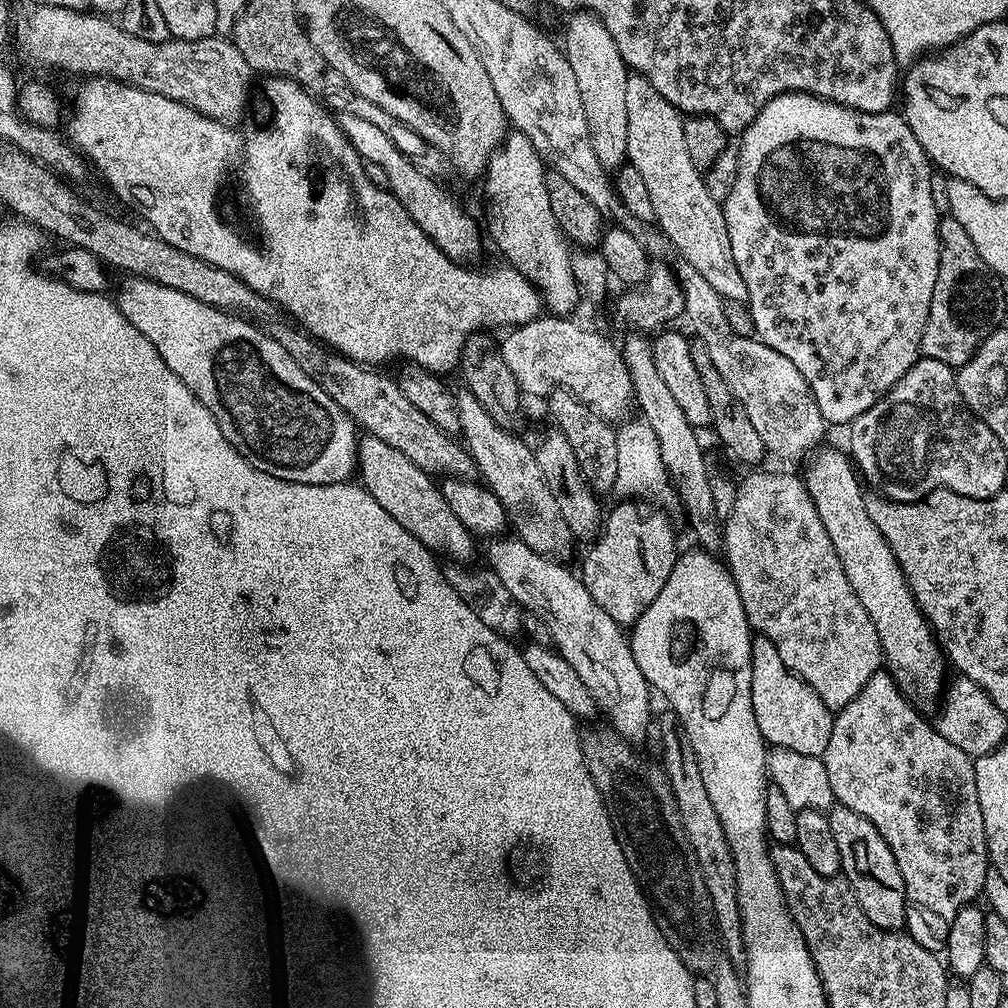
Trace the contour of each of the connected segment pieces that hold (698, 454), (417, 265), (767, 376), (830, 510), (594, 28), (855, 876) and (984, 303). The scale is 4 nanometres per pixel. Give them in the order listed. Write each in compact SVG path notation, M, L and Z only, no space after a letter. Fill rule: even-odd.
M628 334L622 343L624 361L626 368L630 370L632 378L632 392L634 395L635 407L641 410L643 419L654 430L658 438L662 460L668 471L668 478L671 487L674 489L674 496L680 499L688 520L692 523L692 532L701 549L716 550L722 544L722 528L715 520L718 505L712 497L714 487L713 480L708 478L708 464L704 461L704 448L700 445L697 429L686 420L678 402L670 394L670 390L662 382L657 367L654 366L654 354L652 353L649 341L640 334Z
M268 76L265 79L264 84L264 100L268 103L268 125L265 128L256 128L253 132L248 132L243 136L240 132L235 132L237 129L233 125L225 124L222 120L215 120L209 116L204 116L198 110L194 110L190 106L186 106L182 102L174 102L170 98L166 98L162 94L154 94L153 92L147 92L141 88L136 88L132 84L124 84L120 80L110 80L107 78L84 78L79 81L80 85L76 88L76 101L73 102L72 117L68 120L68 132L66 131L67 139L70 141L73 148L80 153L81 156L85 157L87 163L91 165L93 169L96 168L100 171L100 176L105 180L106 183L112 187L112 192L121 200L124 204L129 204L142 219L145 220L143 223L147 225L149 229L155 235L161 236L167 244L174 246L178 250L186 250L186 254L194 254L198 258L202 258L208 264L213 264L218 266L222 270L230 270L230 274L234 274L242 282L246 282L246 286L250 286L256 291L260 296L264 297L265 301L277 304L280 308L285 308L290 315L293 316L295 323L299 325L303 331L307 332L309 336L320 341L321 344L327 346L333 353L339 354L341 356L347 356L349 360L355 360L357 364L368 365L368 366L384 366L387 360L404 361L410 364L417 364L419 368L425 368L427 372L434 372L437 374L445 374L457 367L460 363L460 355L464 349L464 344L467 342L469 336L473 332L482 332L485 330L496 330L492 328L504 328L507 329L509 326L519 326L521 324L529 324L531 320L535 320L537 316L541 315L542 312L542 297L540 291L532 285L530 281L524 277L517 268L512 267L511 264L507 262L499 262L493 268L468 268L472 266L465 266L463 263L451 260L450 257L446 255L443 250L429 236L420 229L418 225L414 222L414 218L410 218L410 214L402 206L402 202L399 198L393 194L387 187L375 184L370 177L364 173L364 168L366 169L366 161L360 157L358 150L354 150L354 146L351 142L344 137L344 131L340 129L337 117L331 116L322 105L319 104L317 97L313 93L309 92L307 88L303 88L302 85L297 80L292 80L288 76Z
M684 259L674 260L670 267L684 295L683 319L688 320L692 327L691 335L706 342L718 374L725 379L727 388L745 407L765 449L771 455L773 452L784 460L803 461L821 443L819 440L823 438L824 428L826 429L822 410L818 410L817 400L809 388L809 383L790 358L783 357L758 338L735 333L727 321L725 300L714 290L714 286Z
M823 448L811 453L808 469L802 472L806 490L818 510L818 518L822 518L826 534L830 534L830 542L834 542L834 550L842 562L842 570L846 570L846 578L854 594L858 594L858 602L866 606L866 614L870 614L870 622L874 622L887 671L891 672L901 693L907 694L913 701L935 705L946 684L946 657L936 643L928 619L916 605L894 552L866 511L866 492L857 469L843 451Z
M573 12L567 17L568 29L562 39L562 51L570 62L570 70L574 70L574 78L578 82L578 94L582 94L582 110L586 113L586 126L590 130L590 146L594 146L594 154L598 162L606 170L621 168L628 159L626 148L626 84L630 69L624 63L622 54L618 54L618 46L606 30L606 26L590 12Z
M833 803L826 813L830 822L830 830L834 833L834 843L840 855L840 872L843 879L852 885L858 898L858 906L862 906L862 914L887 932L898 932L905 927L904 919L909 910L909 902L904 896L902 870L898 870L898 862L894 862L894 854L878 834L878 826L870 822L870 818L862 818L862 814L854 814L854 810L845 804Z
M945 215L938 230L940 239L940 261L938 262L938 282L934 282L934 298L930 298L930 314L922 330L920 351L924 356L938 362L946 362L953 370L958 370L980 349L980 343L995 332L1004 316L1004 292L1000 289L1001 281L990 266L982 260L977 247L970 240L966 229L951 215Z

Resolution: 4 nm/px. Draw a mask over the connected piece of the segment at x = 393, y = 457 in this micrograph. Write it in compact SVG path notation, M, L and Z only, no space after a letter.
M367 434L359 437L356 462L359 483L372 495L374 502L378 502L378 506L390 514L390 518L395 518L399 524L406 526L406 530L410 530L410 534L414 534L414 538L418 538L418 542L422 542L433 553L446 552L449 559L471 561L468 559L475 554L477 541L466 530L466 526L458 522L454 510L450 510L446 498L442 498L439 483L429 473L414 466L406 454L394 450L394 446L382 442L382 438Z

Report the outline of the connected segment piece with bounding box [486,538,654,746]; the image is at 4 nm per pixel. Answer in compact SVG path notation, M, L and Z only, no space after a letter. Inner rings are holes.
M496 538L489 543L492 545L488 548L487 567L491 568L494 574L498 574L498 578L502 578L502 586L510 590L510 594L518 601L524 612L533 612L546 624L556 651L562 658L566 658L566 662L570 662L570 667L577 672L578 678L582 678L582 683L586 685L586 690L590 690L597 709L602 716L604 712L605 718L608 719L605 721L619 736L629 740L634 746L640 746L648 736L648 727L651 724L653 727L654 724L654 692L649 688L642 670L638 670L638 662L634 662L632 645L625 629L618 622L614 622L614 618L610 618L610 614L606 614L606 610L602 610L602 606L594 602L594 598L590 598L590 590L586 590L586 586L573 569L571 572L566 565L556 561L559 559L534 551L522 539L508 539Z

